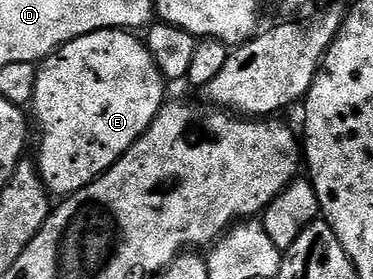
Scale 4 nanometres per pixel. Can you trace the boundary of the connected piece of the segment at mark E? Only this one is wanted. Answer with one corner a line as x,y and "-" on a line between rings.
128,29
95,31
62,45
39,64
30,104
34,131
40,134
40,148
34,154
34,162
53,196
67,197
81,191
110,170
146,133
166,102
164,74
148,52
147,42
135,39
132,34

